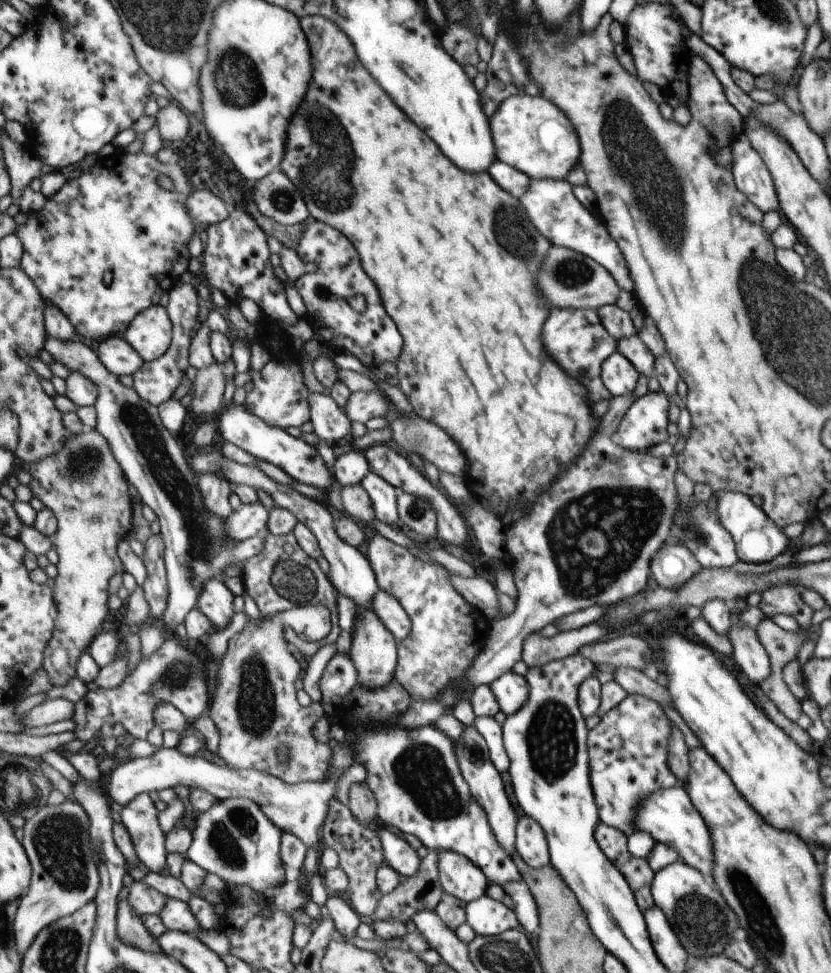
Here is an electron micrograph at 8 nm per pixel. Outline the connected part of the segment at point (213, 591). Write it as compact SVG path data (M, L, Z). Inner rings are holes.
M210 580L201 594L199 607L210 617L217 629L225 629L237 614L234 598L236 595L224 582Z

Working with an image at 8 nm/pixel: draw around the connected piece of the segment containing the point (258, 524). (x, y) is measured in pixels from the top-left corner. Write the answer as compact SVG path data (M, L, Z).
M262 502L256 504L243 503L227 519L228 534L236 542L246 542L250 538L270 532L271 512L266 510Z

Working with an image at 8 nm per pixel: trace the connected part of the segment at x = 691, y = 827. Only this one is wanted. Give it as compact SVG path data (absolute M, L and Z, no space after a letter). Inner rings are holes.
M683 785L665 788L648 796L639 808L639 818L636 819L636 831L648 832L655 842L671 845L679 851L682 861L701 873L713 883L712 868L714 868L714 846L710 830L699 810L691 800L690 794Z

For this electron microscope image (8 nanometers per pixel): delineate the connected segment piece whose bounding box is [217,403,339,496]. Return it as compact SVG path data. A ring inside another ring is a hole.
M233 403L228 410L222 411L217 420L221 435L226 441L234 442L259 459L279 466L297 481L315 486L325 496L330 492L328 489L332 482L339 483L336 479L335 468L330 469L326 466L326 462L324 462L324 458L316 446L308 444L306 440L302 440L300 437L292 436L283 428L274 428L267 420L262 420L260 416L256 416L256 413L252 412L252 409L249 409L246 404Z

